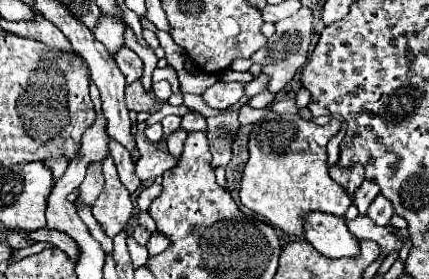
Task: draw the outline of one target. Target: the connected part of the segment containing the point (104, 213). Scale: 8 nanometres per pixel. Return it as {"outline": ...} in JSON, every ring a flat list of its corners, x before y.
{"outline":[[111,156,101,162,101,170,105,176,105,186,99,198,91,204,91,210,95,220,103,226,105,234,113,238,127,226,133,214,133,200,127,188,123,188,123,184,119,182,115,162]]}

